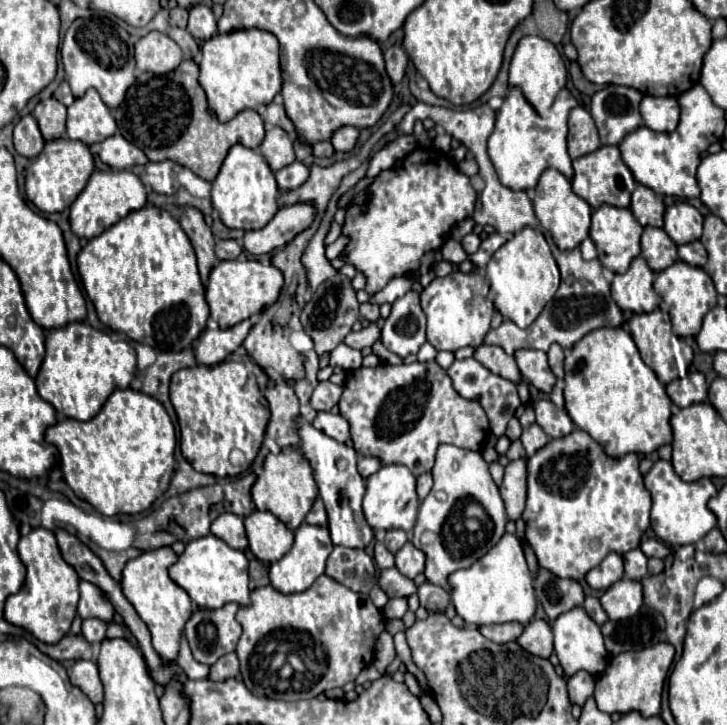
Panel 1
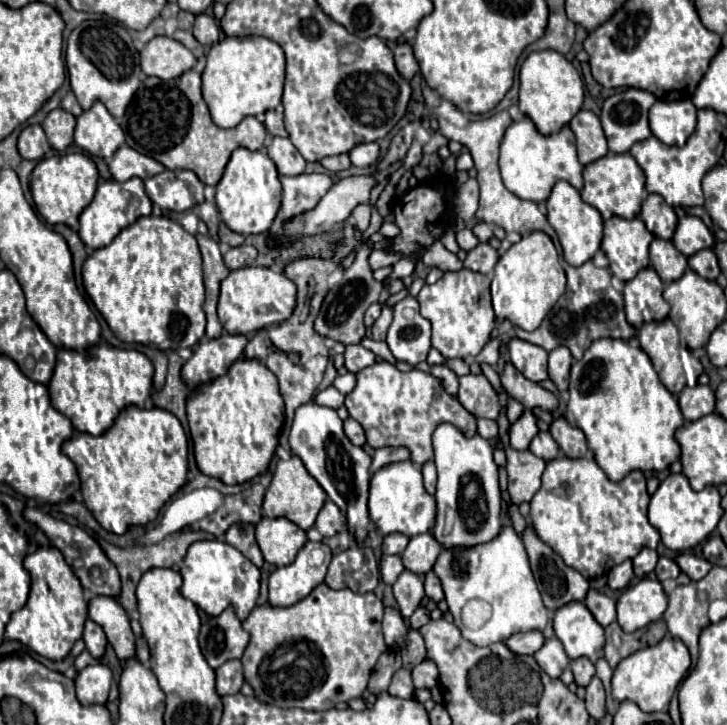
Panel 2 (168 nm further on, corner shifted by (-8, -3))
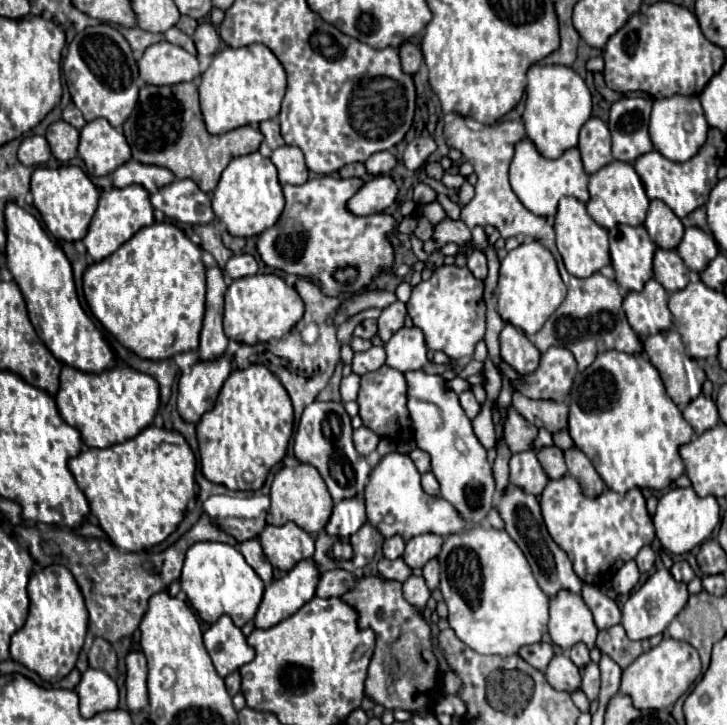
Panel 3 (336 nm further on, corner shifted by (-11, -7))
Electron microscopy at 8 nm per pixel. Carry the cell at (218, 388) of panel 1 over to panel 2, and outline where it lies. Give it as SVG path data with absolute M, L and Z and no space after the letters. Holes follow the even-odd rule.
M239 359L225 375L217 377L211 383L199 385L189 393L187 417L189 417L193 453L199 471L203 475L217 477L227 485L235 485L235 483L251 481L257 475L267 471L269 461L279 443L279 431L285 421L285 403L277 387L277 377L269 373L269 369L265 369L261 361Z

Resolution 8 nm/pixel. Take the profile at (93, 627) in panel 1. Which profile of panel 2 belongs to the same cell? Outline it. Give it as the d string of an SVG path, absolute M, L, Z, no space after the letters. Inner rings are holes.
M87 619L85 623L85 631L83 631L83 641L85 641L85 649L91 653L93 659L101 659L107 647L107 637L101 629L101 625L97 625L95 621Z

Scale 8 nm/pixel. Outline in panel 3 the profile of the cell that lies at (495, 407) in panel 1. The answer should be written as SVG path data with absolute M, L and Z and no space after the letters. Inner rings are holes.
M470 389L460 395L460 405L462 405L464 413L468 415L468 419L474 419L482 409L482 405L476 401L476 397L474 397L474 393Z

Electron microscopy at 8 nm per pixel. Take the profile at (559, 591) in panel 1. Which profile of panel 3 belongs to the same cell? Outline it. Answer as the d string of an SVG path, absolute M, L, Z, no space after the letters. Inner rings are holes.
M508 487L506 489L506 495L502 497L500 505L500 515L506 523L506 533L518 543L518 547L524 551L532 571L534 571L534 577L538 581L538 587L552 599L556 597L556 593L560 589L568 589L572 593L580 593L582 589L582 581L580 577L576 577L574 569L572 569L572 563L568 559L568 555L552 541L550 533L546 531L546 525L542 521L542 513L540 513L540 505L538 505L538 497L534 495L526 495L524 491L516 489L516 487Z

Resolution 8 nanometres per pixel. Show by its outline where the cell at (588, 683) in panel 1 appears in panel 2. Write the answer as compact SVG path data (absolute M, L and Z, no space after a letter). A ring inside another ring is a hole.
M577 657L577 659L571 659L571 671L575 675L575 683L577 685L587 685L591 681L591 677L595 675L595 667L593 663L587 659L587 657Z

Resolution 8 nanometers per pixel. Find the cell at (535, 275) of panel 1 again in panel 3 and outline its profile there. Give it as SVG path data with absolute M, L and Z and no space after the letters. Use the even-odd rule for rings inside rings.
M540 241L522 243L502 259L498 279L498 315L502 321L512 323L526 335L538 333L548 317L560 307L564 297L566 285L558 273L556 259Z

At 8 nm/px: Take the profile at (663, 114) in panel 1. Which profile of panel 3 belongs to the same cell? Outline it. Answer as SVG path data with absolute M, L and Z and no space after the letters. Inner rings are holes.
M674 95L668 99L656 99L654 101L652 117L650 117L650 137L652 137L654 149L660 151L670 161L684 163L690 157L694 157L706 141L706 131L708 131L708 123L704 119L698 97Z

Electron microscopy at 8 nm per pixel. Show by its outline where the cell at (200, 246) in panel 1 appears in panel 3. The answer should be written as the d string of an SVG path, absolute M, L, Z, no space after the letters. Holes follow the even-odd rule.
M220 267L208 269L208 293L206 293L206 315L204 327L200 333L200 359L208 361L220 357L220 353L228 347L228 337L222 331L222 309L224 309L224 293L226 293L226 277Z

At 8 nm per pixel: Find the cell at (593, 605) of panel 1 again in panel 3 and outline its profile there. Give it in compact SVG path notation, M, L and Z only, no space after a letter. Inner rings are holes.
M584 585L580 595L592 611L598 629L610 629L620 623L620 607L610 597L602 595L596 585Z

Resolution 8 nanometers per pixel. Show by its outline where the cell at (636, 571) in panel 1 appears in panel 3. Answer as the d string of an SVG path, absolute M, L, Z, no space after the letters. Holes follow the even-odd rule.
M644 547L638 555L636 555L636 563L640 573L648 573L654 569L654 561L656 561L656 553L650 547Z

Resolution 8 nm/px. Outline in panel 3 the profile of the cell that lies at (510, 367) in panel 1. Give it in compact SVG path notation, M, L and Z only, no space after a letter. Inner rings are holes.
M518 389L512 393L514 409L536 427L546 427L550 433L568 425L568 405L558 401L536 401L524 397Z

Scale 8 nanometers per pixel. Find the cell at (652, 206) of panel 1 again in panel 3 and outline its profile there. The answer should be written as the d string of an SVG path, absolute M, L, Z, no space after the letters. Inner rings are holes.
M650 201L644 227L652 241L662 249L676 249L684 235L682 221L662 201Z

